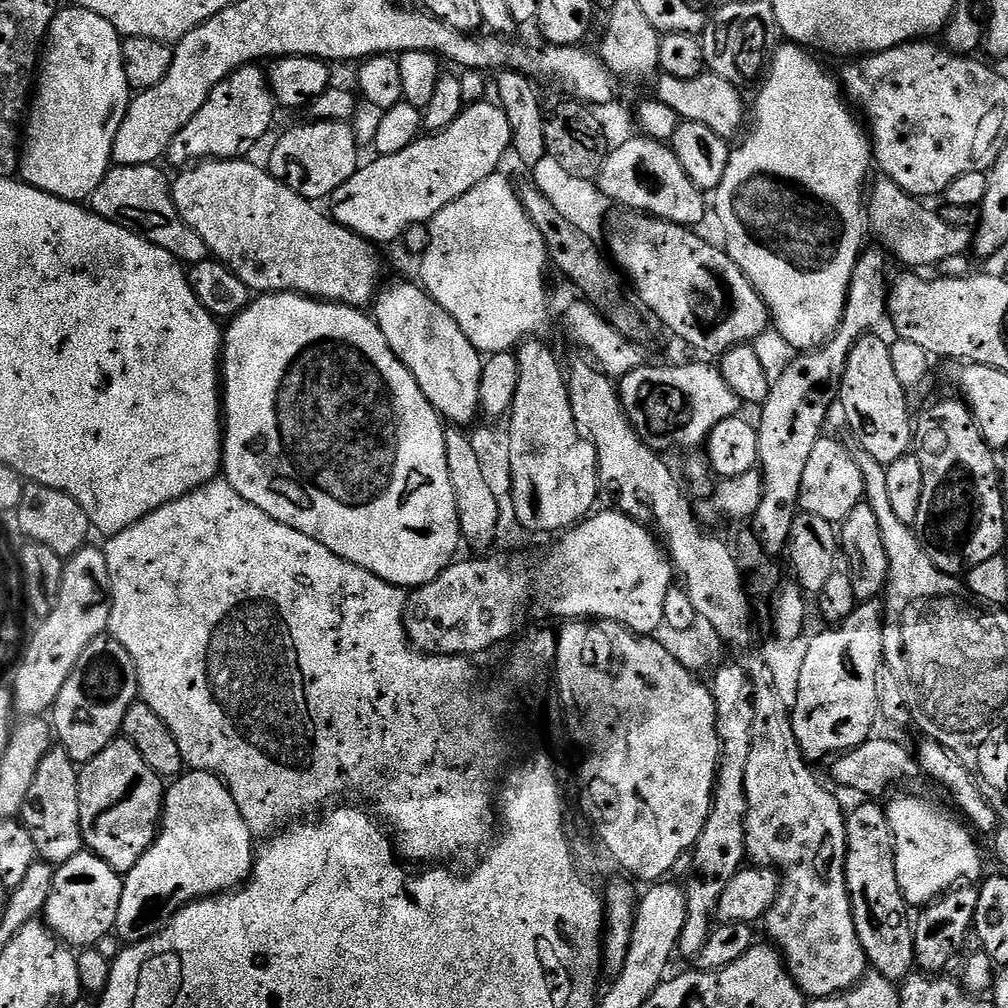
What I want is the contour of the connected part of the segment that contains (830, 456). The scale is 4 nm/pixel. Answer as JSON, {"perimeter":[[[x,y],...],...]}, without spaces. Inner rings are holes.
{"perimeter":[[[821,438],[814,442],[814,451],[806,461],[806,470],[802,474],[799,511],[818,514],[826,522],[839,525],[865,499],[864,479],[859,459],[844,444],[836,440]]]}

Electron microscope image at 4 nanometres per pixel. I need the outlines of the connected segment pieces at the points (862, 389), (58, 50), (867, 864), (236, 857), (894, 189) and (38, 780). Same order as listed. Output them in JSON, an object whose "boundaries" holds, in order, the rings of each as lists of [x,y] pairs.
{"boundaries":[[[[880,334],[858,338],[850,350],[844,378],[840,382],[838,408],[844,411],[844,420],[852,427],[860,449],[882,465],[909,455],[914,444],[914,412],[908,405],[909,389],[898,382],[894,362],[890,359],[891,343]]],[[[75,6],[61,7],[56,13],[54,22],[48,31],[46,51],[42,56],[42,63],[38,68],[38,83],[34,88],[34,99],[30,104],[30,111],[26,117],[26,143],[22,148],[20,158],[19,175],[25,184],[34,186],[38,190],[42,190],[51,196],[57,196],[63,200],[73,202],[87,201],[94,194],[94,190],[98,190],[98,186],[102,182],[102,178],[106,178],[108,169],[113,167],[112,147],[116,141],[118,130],[122,126],[122,118],[126,114],[128,105],[134,95],[134,89],[128,84],[126,78],[126,66],[124,65],[124,45],[122,37],[116,28],[110,22],[106,22],[106,18],[102,18],[98,14],[94,14],[85,8],[77,8]]],[[[864,802],[848,816],[848,890],[852,895],[856,933],[862,942],[871,967],[893,982],[903,982],[913,975],[916,966],[916,933],[911,905],[902,894],[897,874],[896,839],[889,824],[887,811],[876,802]]],[[[195,770],[185,771],[183,774],[175,777],[167,785],[164,793],[163,816],[160,817],[156,840],[150,846],[150,850],[142,858],[138,858],[136,865],[123,877],[124,889],[122,890],[122,902],[118,906],[118,918],[116,919],[116,927],[114,929],[115,935],[120,935],[124,939],[123,943],[125,945],[137,944],[161,932],[177,912],[181,912],[186,905],[192,904],[195,900],[202,900],[206,896],[219,896],[221,892],[230,892],[239,888],[252,874],[252,865],[254,863],[252,843],[254,843],[254,837],[250,826],[246,826],[246,818],[242,818],[242,810],[238,810],[238,802],[234,802],[232,791],[228,789],[227,784],[220,777],[214,775],[213,772],[197,772]]],[[[880,178],[876,185],[870,188],[870,195],[866,200],[866,216],[870,221],[870,228],[876,231],[881,245],[889,253],[912,270],[935,269],[946,258],[963,256],[973,247],[973,229],[966,226],[950,226],[950,222],[943,220],[939,211],[931,212],[923,208],[917,197],[903,192],[895,182],[887,178]]],[[[53,747],[42,760],[38,774],[34,774],[34,786],[30,786],[27,807],[22,813],[22,823],[30,829],[30,838],[34,838],[37,857],[53,866],[70,862],[74,854],[85,851],[80,829],[79,776],[76,761],[63,748]]]]}

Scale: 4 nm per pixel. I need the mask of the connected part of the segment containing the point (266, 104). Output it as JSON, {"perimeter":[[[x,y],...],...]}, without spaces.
{"perimeter":[[[247,64],[230,74],[206,98],[202,110],[182,126],[182,130],[170,142],[166,160],[179,166],[188,166],[201,160],[235,160],[249,155],[248,151],[272,128],[272,119],[278,113],[276,98],[268,82],[265,69]]]}

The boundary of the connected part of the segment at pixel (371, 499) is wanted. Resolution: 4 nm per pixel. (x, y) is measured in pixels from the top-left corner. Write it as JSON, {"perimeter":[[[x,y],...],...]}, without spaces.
{"perimeter":[[[269,292],[260,294],[246,305],[237,316],[231,317],[224,332],[222,349],[222,427],[224,429],[224,451],[222,453],[223,479],[246,502],[258,506],[270,518],[304,532],[317,540],[326,550],[338,554],[370,574],[382,578],[405,590],[422,587],[434,581],[457,559],[462,535],[458,506],[455,504],[454,483],[447,465],[446,424],[436,407],[422,394],[414,374],[390,350],[382,330],[371,315],[346,304],[325,302],[298,292]]]}

